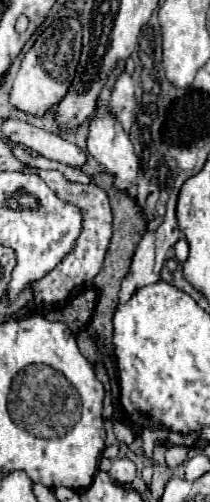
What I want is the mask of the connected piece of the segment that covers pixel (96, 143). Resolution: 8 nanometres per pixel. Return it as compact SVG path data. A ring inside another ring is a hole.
M98 108L94 120L90 122L88 152L106 168L108 174L112 174L118 190L132 190L138 176L138 158L128 134L108 108Z

